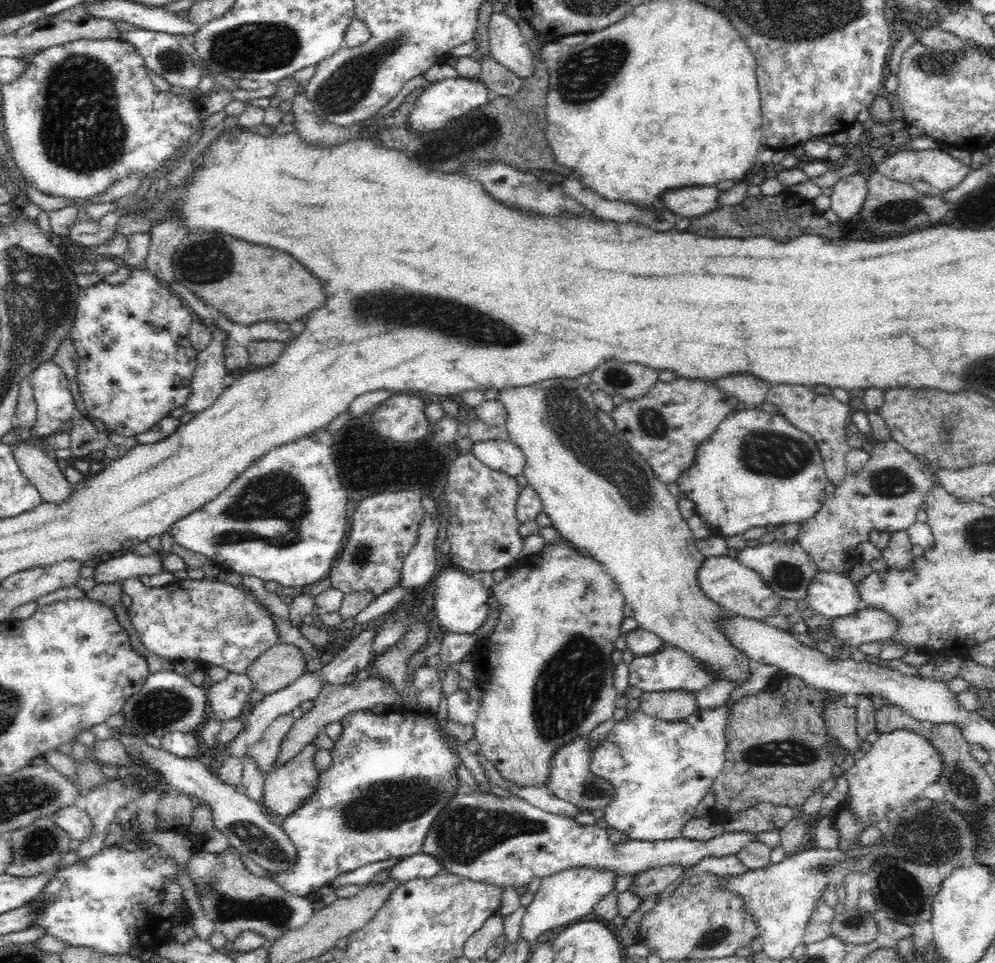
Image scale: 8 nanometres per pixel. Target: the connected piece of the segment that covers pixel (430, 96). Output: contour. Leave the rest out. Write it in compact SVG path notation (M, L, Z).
M460 76L457 79L438 80L438 82L430 83L420 93L412 105L414 109L403 121L405 121L405 127L410 133L416 133L416 135L434 133L446 129L452 120L461 118L471 110L486 104L489 101L488 96L487 86L482 81L478 81L478 78L468 79Z

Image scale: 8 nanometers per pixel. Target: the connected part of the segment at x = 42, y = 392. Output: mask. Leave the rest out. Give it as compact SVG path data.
M54 361L43 362L30 381L38 416L33 426L33 439L43 439L60 432L61 426L76 414L70 384L60 366Z

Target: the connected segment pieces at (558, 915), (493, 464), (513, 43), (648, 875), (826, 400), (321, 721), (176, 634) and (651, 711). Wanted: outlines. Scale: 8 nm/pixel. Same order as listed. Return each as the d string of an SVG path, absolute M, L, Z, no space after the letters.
M568 868L546 876L541 880L534 901L525 908L519 936L528 942L534 942L541 934L549 933L554 927L566 927L586 919L601 898L616 892L614 886L617 877L615 872L597 868Z
M500 439L475 442L471 453L492 470L503 472L508 476L523 474L525 456L515 444Z
M503 12L492 13L488 30L489 52L495 60L508 67L522 80L531 78L534 72L534 58L518 23Z
M668 864L658 868L651 868L633 874L633 882L627 892L640 897L642 901L652 896L659 896L667 886L670 886L684 868L677 864Z
M788 384L770 385L765 402L774 404L778 408L778 414L784 417L788 423L803 430L816 441L817 448L823 458L825 476L838 488L847 474L845 460L846 454L851 448L847 441L846 421L850 416L848 403L844 404L831 395L816 394L809 386Z
M375 677L367 680L358 680L352 684L332 685L328 684L322 688L321 694L313 700L313 707L307 713L296 719L292 726L287 730L280 743L280 752L278 758L274 762L274 769L280 768L287 764L292 758L295 758L308 744L312 742L320 730L330 722L338 722L345 714L350 714L352 711L372 709L377 704L385 705L399 705L402 704L404 708L405 700L399 700L400 695L394 689L394 686L384 679Z
M132 577L126 580L121 581L121 587L123 590L123 594L127 594L132 599L132 604L127 607L128 615L130 615L130 622L132 626L138 631L138 637L140 637L140 642L144 645L144 648L148 650L148 652L152 652L156 656L160 656L164 659L167 659L171 662L181 662L188 659L192 659L200 665L207 666L221 666L222 668L228 670L228 673L234 672L235 674L246 674L248 666L254 664L256 662L256 658L260 657L260 654L266 652L266 650L270 650L272 646L276 646L276 644L280 643L280 637L278 637L278 633L276 633L276 623L274 623L274 619L272 619L272 612L268 610L268 608L262 604L256 597L252 594L252 591L243 586L232 586L230 583L226 584L223 580L219 578L215 581L210 581L209 579L184 579L184 580L176 580L175 582L166 585L161 588L151 588L143 585L138 577Z
M688 691L644 692L638 700L640 711L668 722L688 718L689 714L699 708L697 694Z

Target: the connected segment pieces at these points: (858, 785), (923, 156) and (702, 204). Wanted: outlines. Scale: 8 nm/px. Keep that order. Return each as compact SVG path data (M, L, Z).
M909 730L879 733L872 750L845 772L849 798L845 805L862 826L876 825L892 810L922 796L928 786L937 782L942 766L942 755L921 734Z
M939 149L937 150L902 150L902 152L892 153L889 157L883 159L882 164L876 166L877 172L884 177L906 184L912 184L916 181L924 181L937 192L952 190L958 186L970 172L974 166L965 166L962 162L952 158L950 154L946 154Z
M691 186L683 189L667 190L660 198L660 206L682 217L698 218L720 208L720 190L712 186Z

